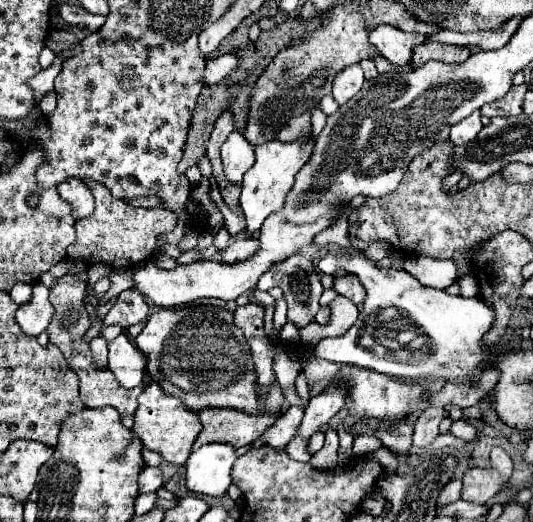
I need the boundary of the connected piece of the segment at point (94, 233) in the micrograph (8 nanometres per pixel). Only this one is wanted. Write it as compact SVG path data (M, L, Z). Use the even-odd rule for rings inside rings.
M84 179L94 195L94 213L82 221L76 221L76 241L66 249L68 259L86 261L86 265L106 263L112 269L130 269L140 261L150 259L160 247L160 235L176 227L178 215L170 209L142 209L132 207L126 201L114 199L112 193L92 179Z

